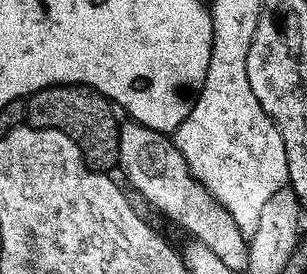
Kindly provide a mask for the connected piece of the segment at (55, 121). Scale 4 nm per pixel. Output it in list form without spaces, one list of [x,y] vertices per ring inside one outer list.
[[[50,86],[41,88],[26,99],[26,125],[40,130],[53,128],[65,132],[77,148],[81,148],[83,159],[89,169],[99,174],[114,171],[119,164],[119,128],[120,119],[115,119],[117,110],[107,99],[102,98],[96,90],[87,86]]]

